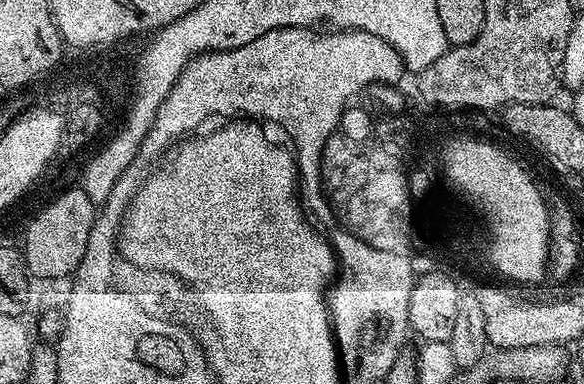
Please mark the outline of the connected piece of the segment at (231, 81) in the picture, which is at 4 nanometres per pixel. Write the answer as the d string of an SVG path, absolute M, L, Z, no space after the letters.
M309 28L269 30L269 34L253 38L253 42L245 42L245 46L202 52L188 60L165 102L161 102L153 126L149 126L135 156L141 156L151 140L159 142L177 122L191 124L191 116L205 117L201 118L204 125L215 116L276 120L291 124L299 178L304 185L311 184L320 179L326 140L354 101L351 99L372 85L398 85L403 72L405 65L399 53L377 34L324 30L316 34Z

